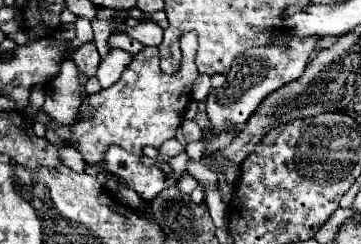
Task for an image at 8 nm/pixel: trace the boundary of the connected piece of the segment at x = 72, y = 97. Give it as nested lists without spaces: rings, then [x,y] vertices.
[[[65,59],[59,73],[45,87],[43,111],[59,125],[71,125],[75,123],[81,99],[79,69],[75,69],[75,63],[71,59]]]

